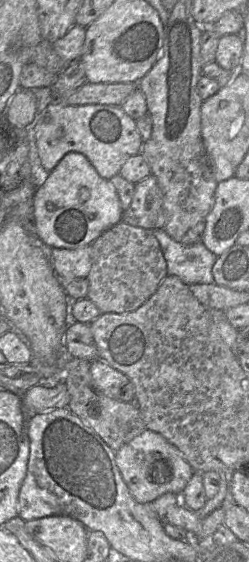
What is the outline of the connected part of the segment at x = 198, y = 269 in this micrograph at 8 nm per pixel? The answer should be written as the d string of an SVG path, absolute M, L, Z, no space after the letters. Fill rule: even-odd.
M163 228L154 229L166 260L167 274L181 279L185 284L214 283L212 267L218 257L199 241L192 245L181 244L172 239Z

